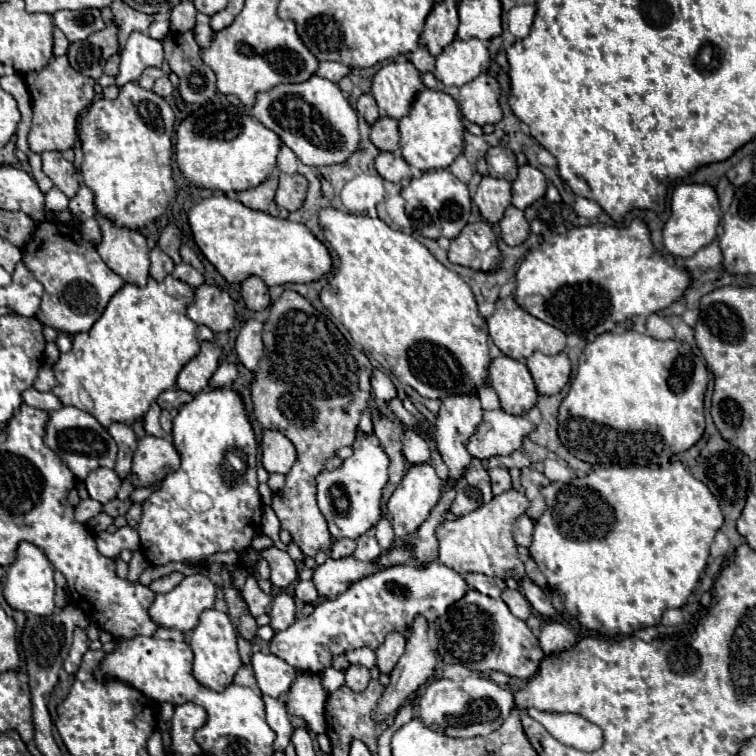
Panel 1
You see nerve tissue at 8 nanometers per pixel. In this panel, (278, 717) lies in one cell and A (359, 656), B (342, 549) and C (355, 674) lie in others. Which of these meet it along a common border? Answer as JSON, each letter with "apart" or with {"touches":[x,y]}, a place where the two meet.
{"A":"apart","B":"apart","C":"apart"}

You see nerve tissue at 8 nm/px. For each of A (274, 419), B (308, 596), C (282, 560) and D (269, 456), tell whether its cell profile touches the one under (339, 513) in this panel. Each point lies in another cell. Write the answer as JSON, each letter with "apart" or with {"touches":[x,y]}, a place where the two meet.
{"A":{"touches":[317,502]},"B":"apart","C":"apart","D":"apart"}

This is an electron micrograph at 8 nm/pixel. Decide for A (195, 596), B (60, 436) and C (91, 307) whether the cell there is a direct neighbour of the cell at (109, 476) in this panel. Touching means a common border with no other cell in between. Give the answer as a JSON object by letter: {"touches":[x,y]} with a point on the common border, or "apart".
{"A":"apart","B":{"touches":[96,469]},"C":"apart"}

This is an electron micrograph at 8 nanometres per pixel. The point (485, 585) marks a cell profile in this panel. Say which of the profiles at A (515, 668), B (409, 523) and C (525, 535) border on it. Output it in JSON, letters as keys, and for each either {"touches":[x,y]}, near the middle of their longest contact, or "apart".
{"A":{"touches":[484,593]},"B":"apart","C":"apart"}

